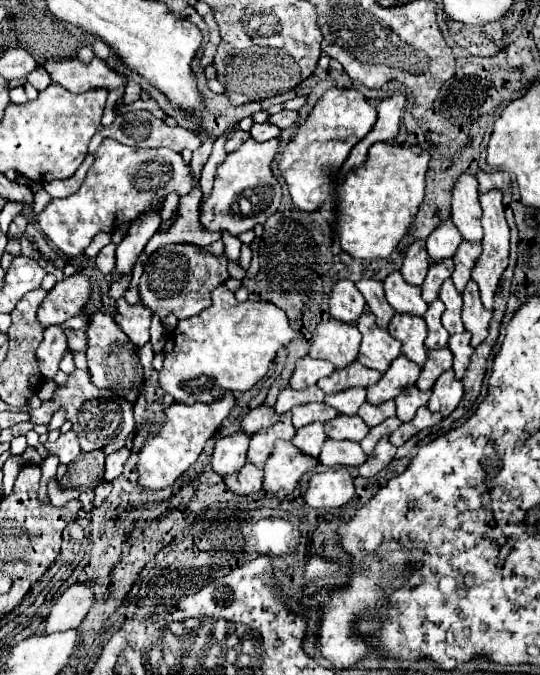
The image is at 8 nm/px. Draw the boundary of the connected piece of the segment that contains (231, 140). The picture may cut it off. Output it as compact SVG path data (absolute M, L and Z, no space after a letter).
M234 131L234 133L230 133L228 137L226 137L226 145L224 145L224 149L226 149L226 153L232 153L232 151L236 151L246 139L248 139L250 135L246 133L246 131Z

